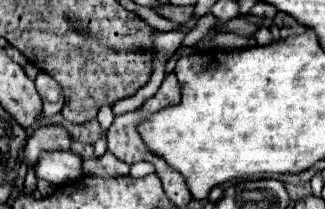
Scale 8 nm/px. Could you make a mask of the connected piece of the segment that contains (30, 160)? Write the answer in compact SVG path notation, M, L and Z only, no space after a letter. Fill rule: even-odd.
M40 126L26 142L24 164L28 168L34 168L42 152L68 150L70 142L72 142L72 138L62 126Z

